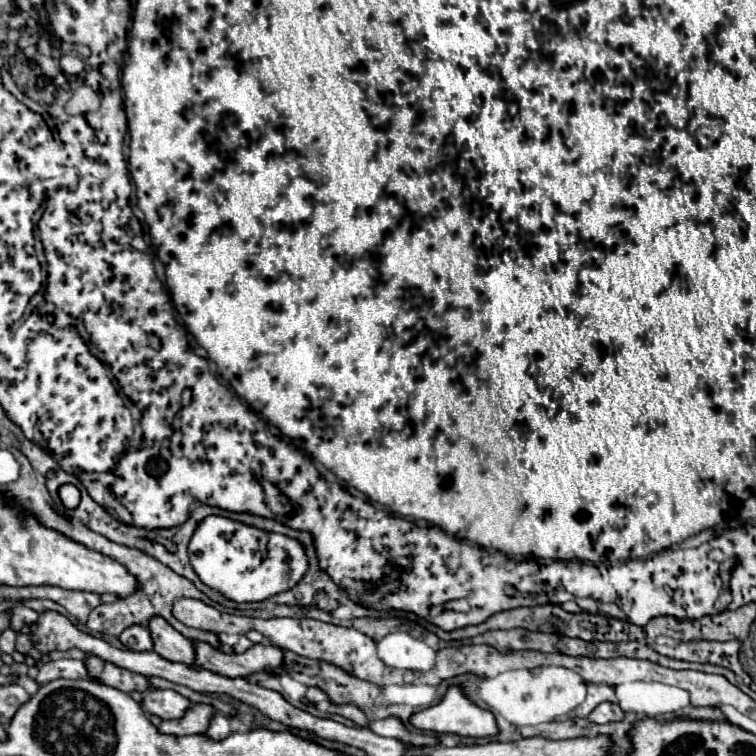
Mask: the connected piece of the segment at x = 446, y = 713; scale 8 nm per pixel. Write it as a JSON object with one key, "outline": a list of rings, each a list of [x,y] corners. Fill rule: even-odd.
{"outline":[[[449,688],[439,704],[413,714],[411,724],[419,730],[453,732],[471,738],[485,738],[497,734],[495,716],[471,704],[459,688]]]}

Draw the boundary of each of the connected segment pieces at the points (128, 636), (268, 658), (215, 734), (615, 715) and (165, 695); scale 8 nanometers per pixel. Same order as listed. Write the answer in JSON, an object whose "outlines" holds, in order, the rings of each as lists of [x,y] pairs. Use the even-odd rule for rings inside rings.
{"outlines":[[[[129,626],[125,628],[121,634],[119,634],[119,640],[125,648],[129,650],[135,650],[135,652],[149,652],[153,648],[153,640],[151,640],[151,634],[147,632],[145,626]]],[[[197,642],[195,644],[195,664],[211,670],[221,676],[231,676],[231,678],[251,678],[253,674],[271,674],[269,668],[283,668],[283,648],[271,642],[261,642],[253,644],[247,652],[243,654],[225,654],[209,644]]],[[[215,714],[215,720],[211,720],[211,728],[207,728],[207,736],[211,736],[211,740],[223,740],[223,736],[229,734],[229,718],[223,714]]],[[[601,702],[591,714],[589,720],[595,724],[607,724],[607,722],[615,722],[615,720],[623,720],[625,712],[619,708],[619,704],[613,702]]],[[[149,690],[143,700],[143,710],[161,720],[179,720],[187,708],[191,708],[191,702],[173,690]]]]}

